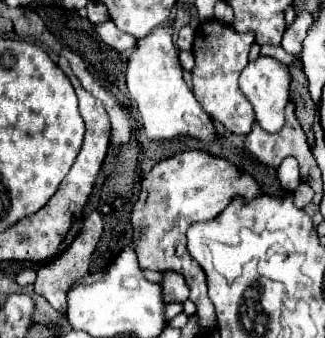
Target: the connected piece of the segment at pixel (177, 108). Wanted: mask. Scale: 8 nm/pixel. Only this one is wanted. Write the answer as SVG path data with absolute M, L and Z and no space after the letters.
M159 26L149 36L137 40L131 58L127 60L127 88L131 98L137 102L137 110L149 138L165 140L183 132L191 134L203 144L215 138L211 118L197 104L193 92L183 80L179 52L173 44L173 26Z

